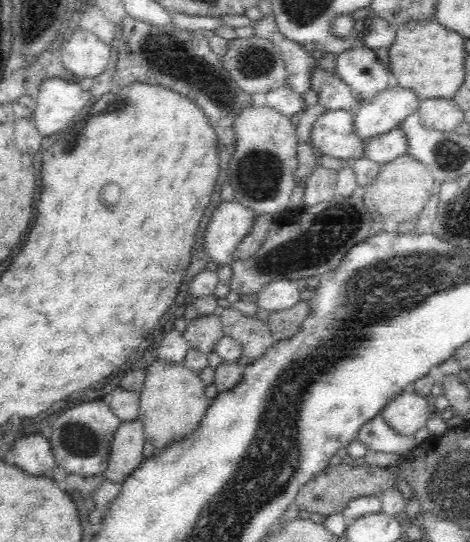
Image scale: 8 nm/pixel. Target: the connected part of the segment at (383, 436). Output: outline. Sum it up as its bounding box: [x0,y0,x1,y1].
[357,414,415,455]

